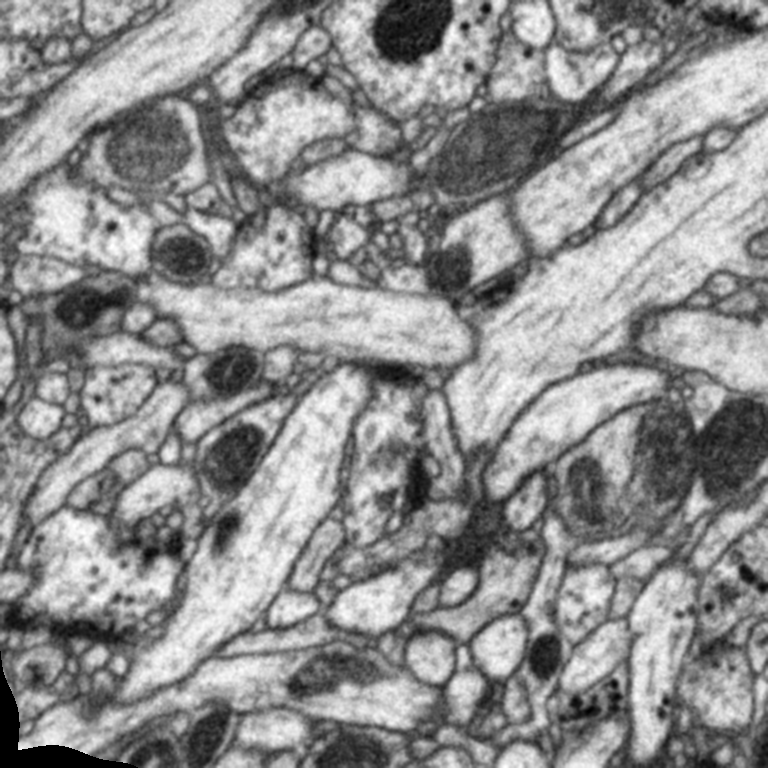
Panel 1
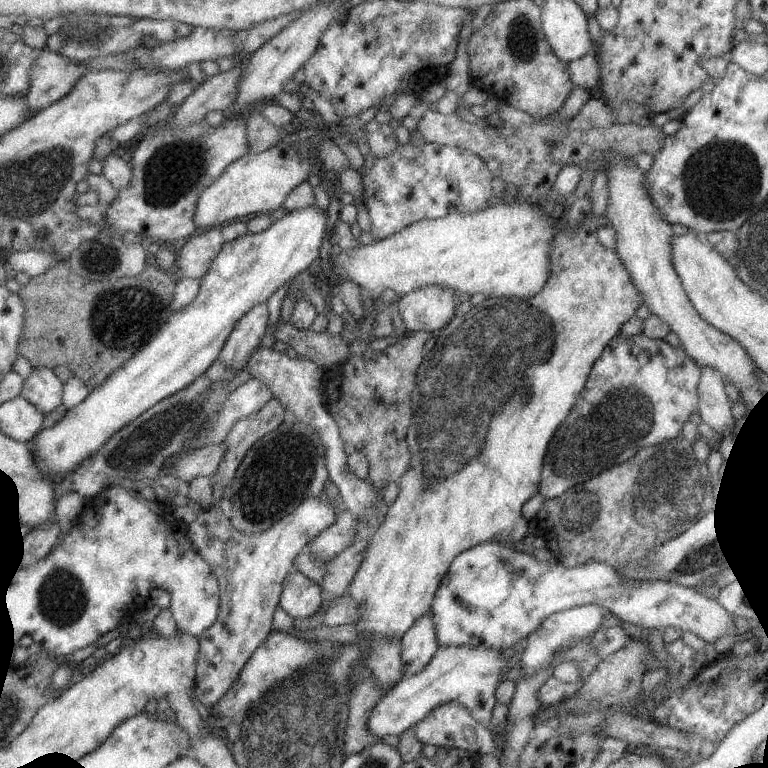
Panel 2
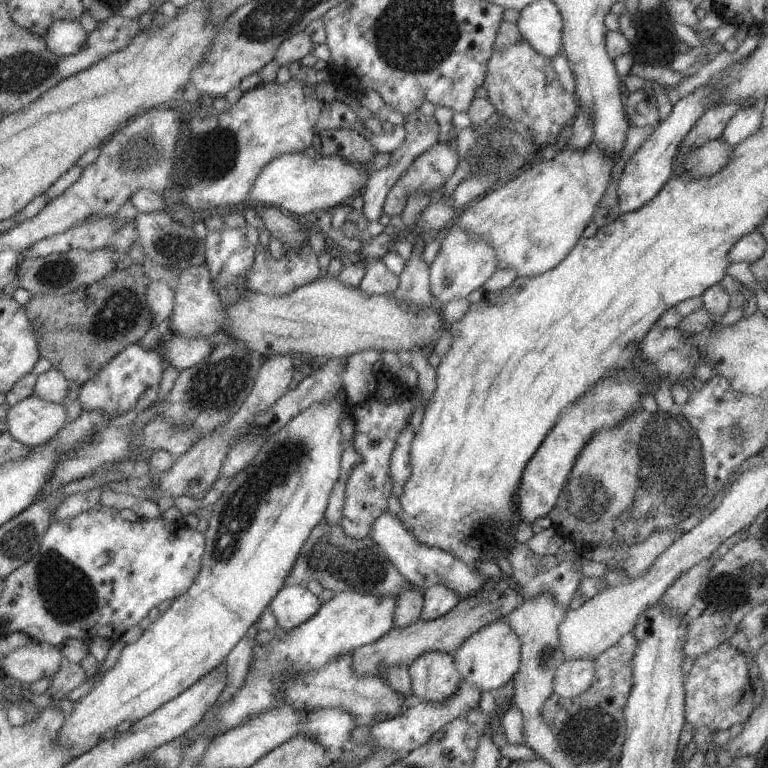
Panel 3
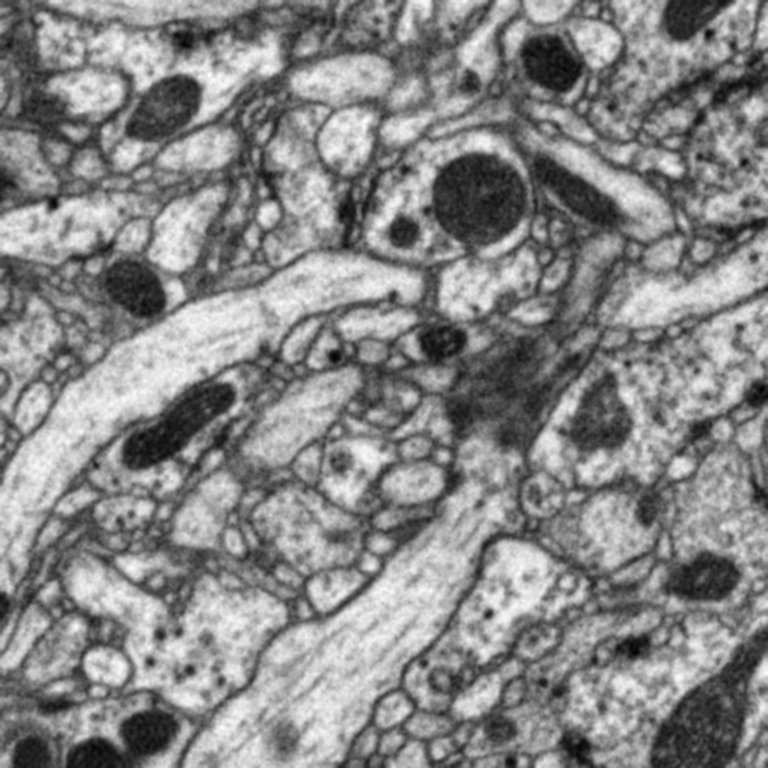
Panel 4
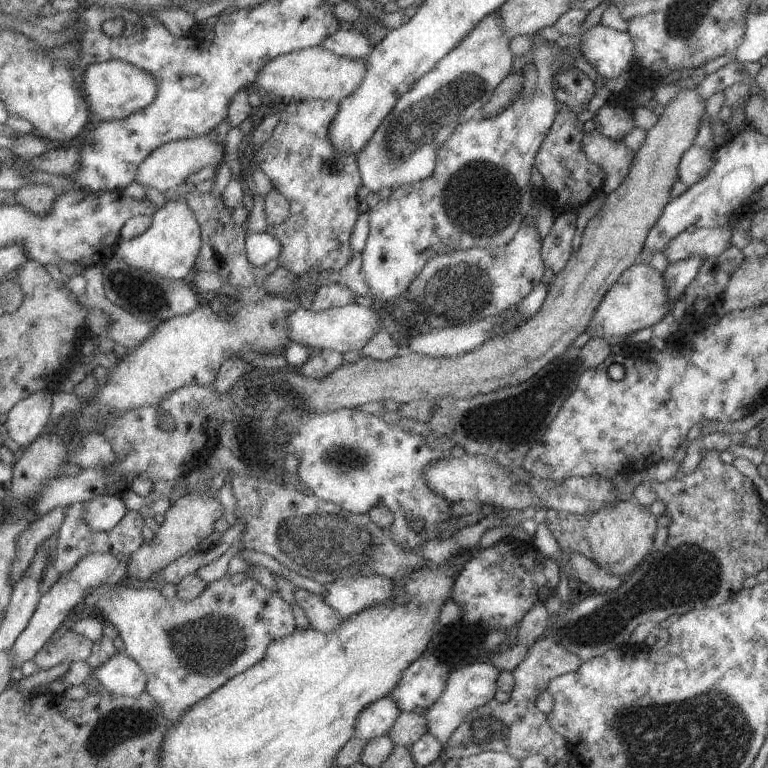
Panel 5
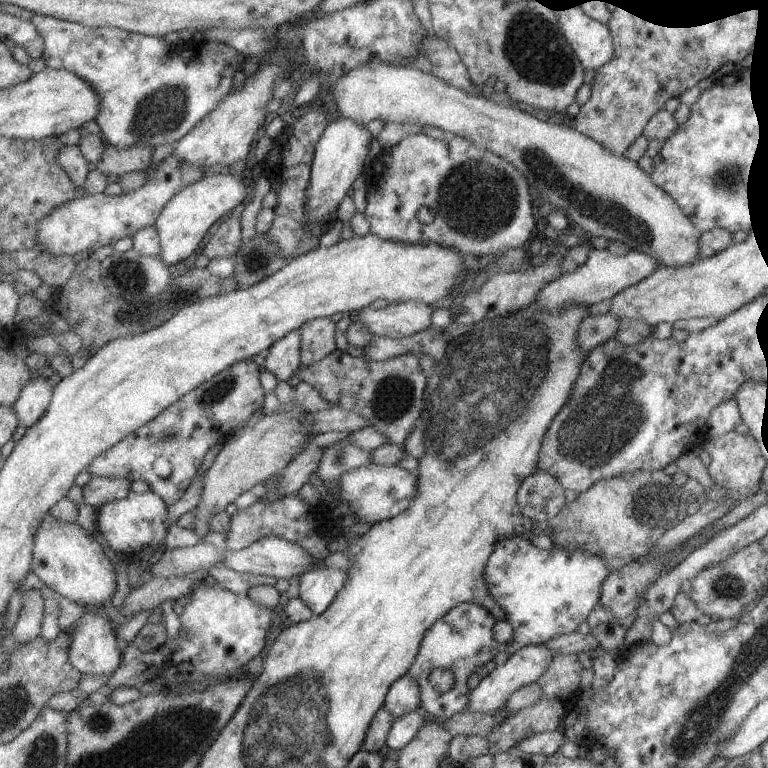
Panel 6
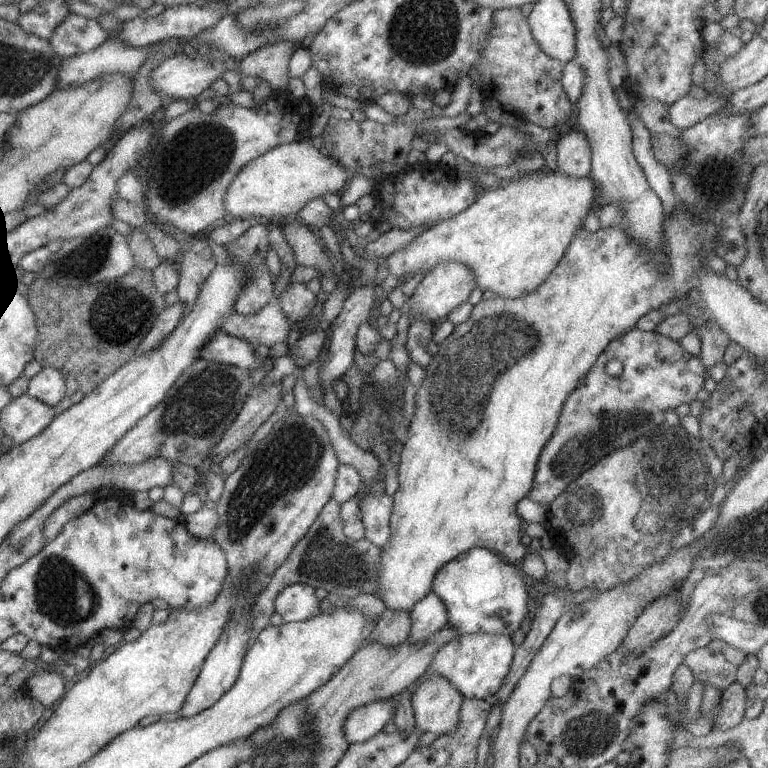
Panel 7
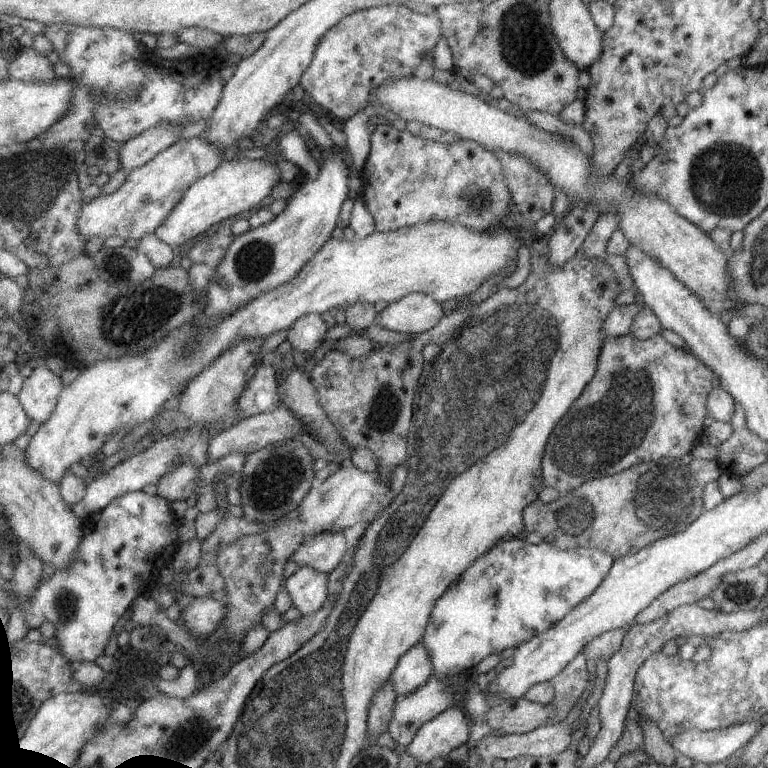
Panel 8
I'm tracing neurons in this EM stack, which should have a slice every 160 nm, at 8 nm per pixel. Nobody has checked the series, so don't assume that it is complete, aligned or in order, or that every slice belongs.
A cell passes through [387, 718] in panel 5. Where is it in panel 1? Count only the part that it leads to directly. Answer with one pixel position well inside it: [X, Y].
[460, 584]

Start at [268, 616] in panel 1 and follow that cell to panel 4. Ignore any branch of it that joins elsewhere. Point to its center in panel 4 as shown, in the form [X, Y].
[328, 590]

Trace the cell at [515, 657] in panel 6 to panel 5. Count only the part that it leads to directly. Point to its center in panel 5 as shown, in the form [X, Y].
[465, 690]

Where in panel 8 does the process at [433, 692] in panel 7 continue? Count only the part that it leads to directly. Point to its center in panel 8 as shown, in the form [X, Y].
[449, 730]

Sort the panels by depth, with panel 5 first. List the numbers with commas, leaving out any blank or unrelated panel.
5, 4, 6, 8, 2, 7, 3, 1

